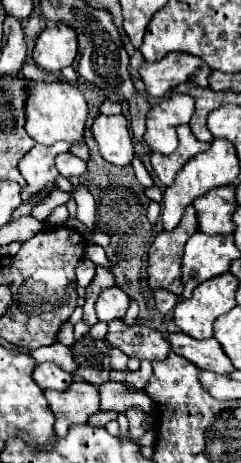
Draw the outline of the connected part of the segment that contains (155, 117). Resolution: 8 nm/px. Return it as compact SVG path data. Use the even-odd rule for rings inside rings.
M171 95L169 99L157 103L147 113L147 129L143 141L151 151L161 155L171 155L177 149L175 127L189 123L195 101L189 95Z

